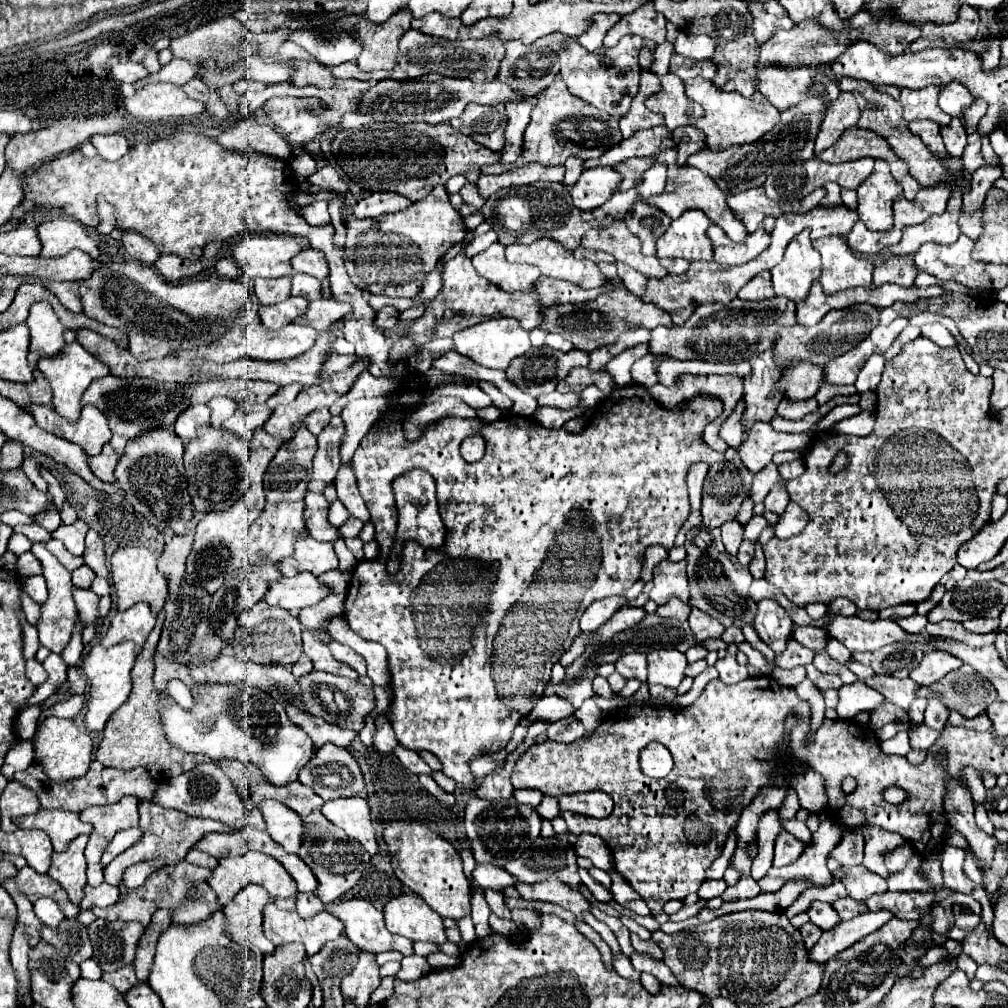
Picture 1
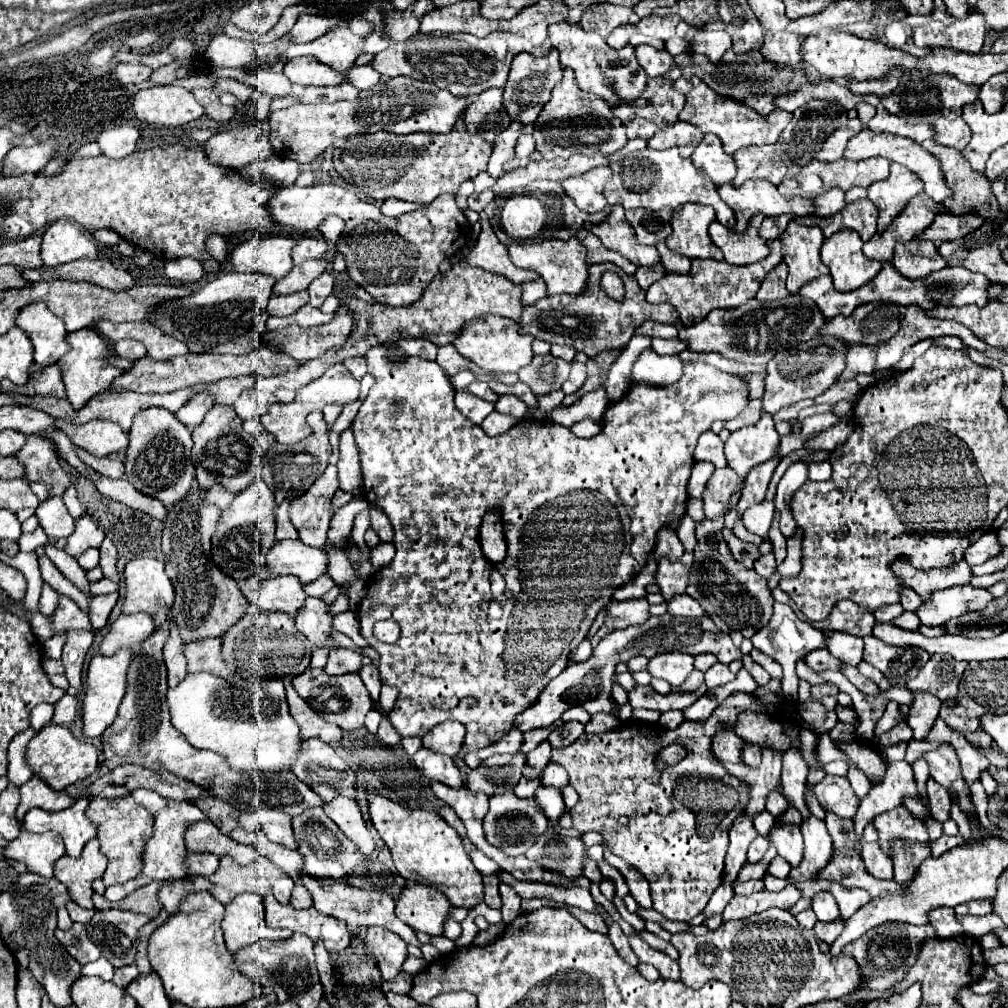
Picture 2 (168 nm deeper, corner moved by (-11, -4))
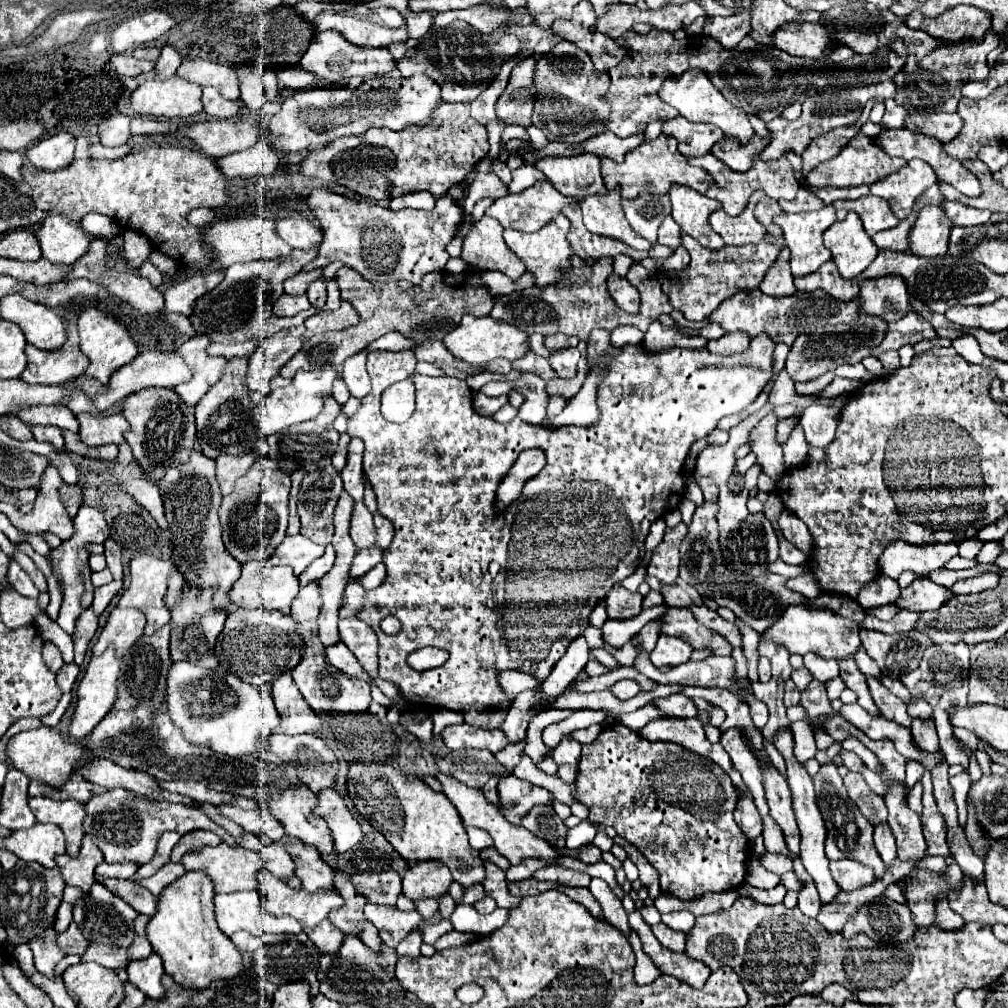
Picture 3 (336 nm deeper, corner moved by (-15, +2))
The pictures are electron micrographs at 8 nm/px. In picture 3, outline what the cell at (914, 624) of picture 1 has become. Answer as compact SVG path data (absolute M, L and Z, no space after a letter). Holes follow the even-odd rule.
M887 604L887 606L879 606L879 608L869 608L867 612L873 614L873 616L877 616L879 620L891 620L891 618L895 618L901 610L899 610L899 606L895 606L895 604Z

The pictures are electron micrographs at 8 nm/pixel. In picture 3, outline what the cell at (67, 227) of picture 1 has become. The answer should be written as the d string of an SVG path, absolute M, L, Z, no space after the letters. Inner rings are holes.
M49 214L35 236L43 250L43 258L55 264L73 264L87 254L91 244L91 236L81 224L67 220L63 214Z

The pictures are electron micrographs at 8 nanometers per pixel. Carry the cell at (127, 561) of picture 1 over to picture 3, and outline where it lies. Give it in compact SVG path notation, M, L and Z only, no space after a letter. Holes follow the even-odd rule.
M139 554L129 562L129 572L131 572L131 584L129 588L123 592L119 606L127 606L127 608L137 608L147 616L147 626L145 626L145 634L151 636L157 630L161 630L165 624L171 622L171 614L163 604L163 596L169 588L169 576L173 572L173 564L169 560L161 560L149 554Z

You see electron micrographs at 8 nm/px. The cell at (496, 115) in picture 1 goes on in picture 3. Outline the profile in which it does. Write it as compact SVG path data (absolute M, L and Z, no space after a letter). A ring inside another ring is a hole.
M505 64L501 74L471 102L471 116L479 124L485 126L489 120L497 118L497 114L495 114L495 102L503 94L503 90L507 86L507 78L509 78L509 64Z

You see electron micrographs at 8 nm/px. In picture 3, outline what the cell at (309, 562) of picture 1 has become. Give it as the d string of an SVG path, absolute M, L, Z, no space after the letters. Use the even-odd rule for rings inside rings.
M295 534L295 536L285 536L285 540L277 546L273 556L269 558L271 564L287 564L293 568L293 572L299 576L315 558L323 556L325 548L311 542L309 538Z

